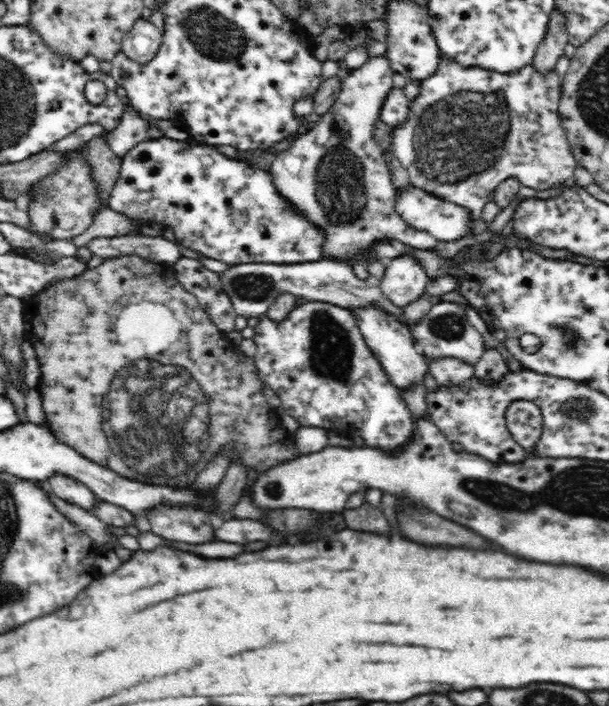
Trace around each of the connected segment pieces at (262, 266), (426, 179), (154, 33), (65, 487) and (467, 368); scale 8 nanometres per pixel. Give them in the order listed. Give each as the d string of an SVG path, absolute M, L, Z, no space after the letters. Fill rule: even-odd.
M322 259L298 264L246 263L232 265L220 273L222 289L226 291L236 314L247 319L266 314L268 308L284 292L306 301L331 303L341 308L356 311L363 307L378 307L384 313L391 314L404 322L402 309L395 306L382 292L381 287L370 286L352 271L349 262Z
M441 54L438 70L422 79L419 95L410 100L408 120L392 127L390 152L408 171L410 185L470 211L472 220L481 220L482 209L504 180L515 178L524 186L540 190L558 187L578 167L558 112L561 76L554 70L540 72L532 63L518 72L502 74L485 68L464 68Z
M143 17L137 18L121 42L121 51L140 64L149 63L160 48L163 31Z
M54 474L46 482L58 498L79 506L84 510L92 510L94 504L100 501L86 485L69 476Z
M457 358L428 360L428 372L439 386L462 386L474 376L474 366Z

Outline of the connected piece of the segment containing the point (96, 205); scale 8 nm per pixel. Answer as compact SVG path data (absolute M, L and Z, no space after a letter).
M78 149L68 152L66 163L55 174L32 185L30 192L34 192L30 194L28 207L32 231L36 235L48 235L54 240L71 240L74 236L84 234L92 226L94 216L100 212L102 206L86 153Z

